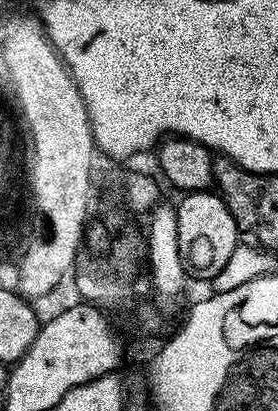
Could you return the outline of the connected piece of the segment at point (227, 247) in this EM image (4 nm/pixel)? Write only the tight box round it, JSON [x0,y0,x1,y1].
[176,192,240,282]

